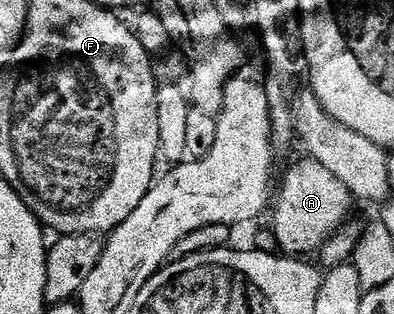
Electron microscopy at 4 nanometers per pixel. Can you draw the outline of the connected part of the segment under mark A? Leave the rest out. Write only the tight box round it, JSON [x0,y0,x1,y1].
[272,157,354,257]

